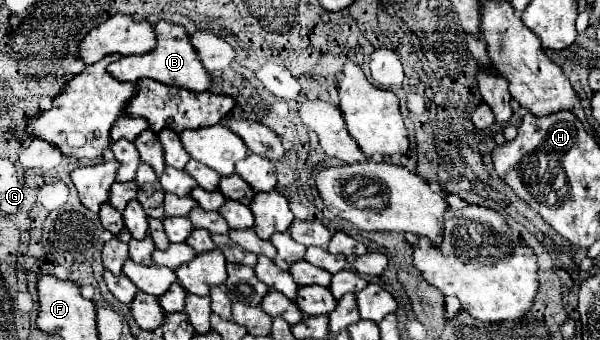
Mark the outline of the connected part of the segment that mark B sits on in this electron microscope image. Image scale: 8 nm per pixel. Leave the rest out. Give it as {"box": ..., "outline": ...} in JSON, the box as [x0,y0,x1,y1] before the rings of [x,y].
{"box":[107,20,211,92],"outline":[[[159,20],[155,24],[155,34],[157,34],[155,50],[151,50],[143,56],[127,56],[127,58],[121,58],[121,60],[109,64],[107,66],[109,74],[121,82],[137,82],[141,78],[151,78],[151,80],[157,80],[157,82],[163,82],[169,86],[179,86],[179,88],[187,88],[193,92],[207,92],[207,88],[211,86],[211,74],[201,64],[187,30],[183,26]]]}

